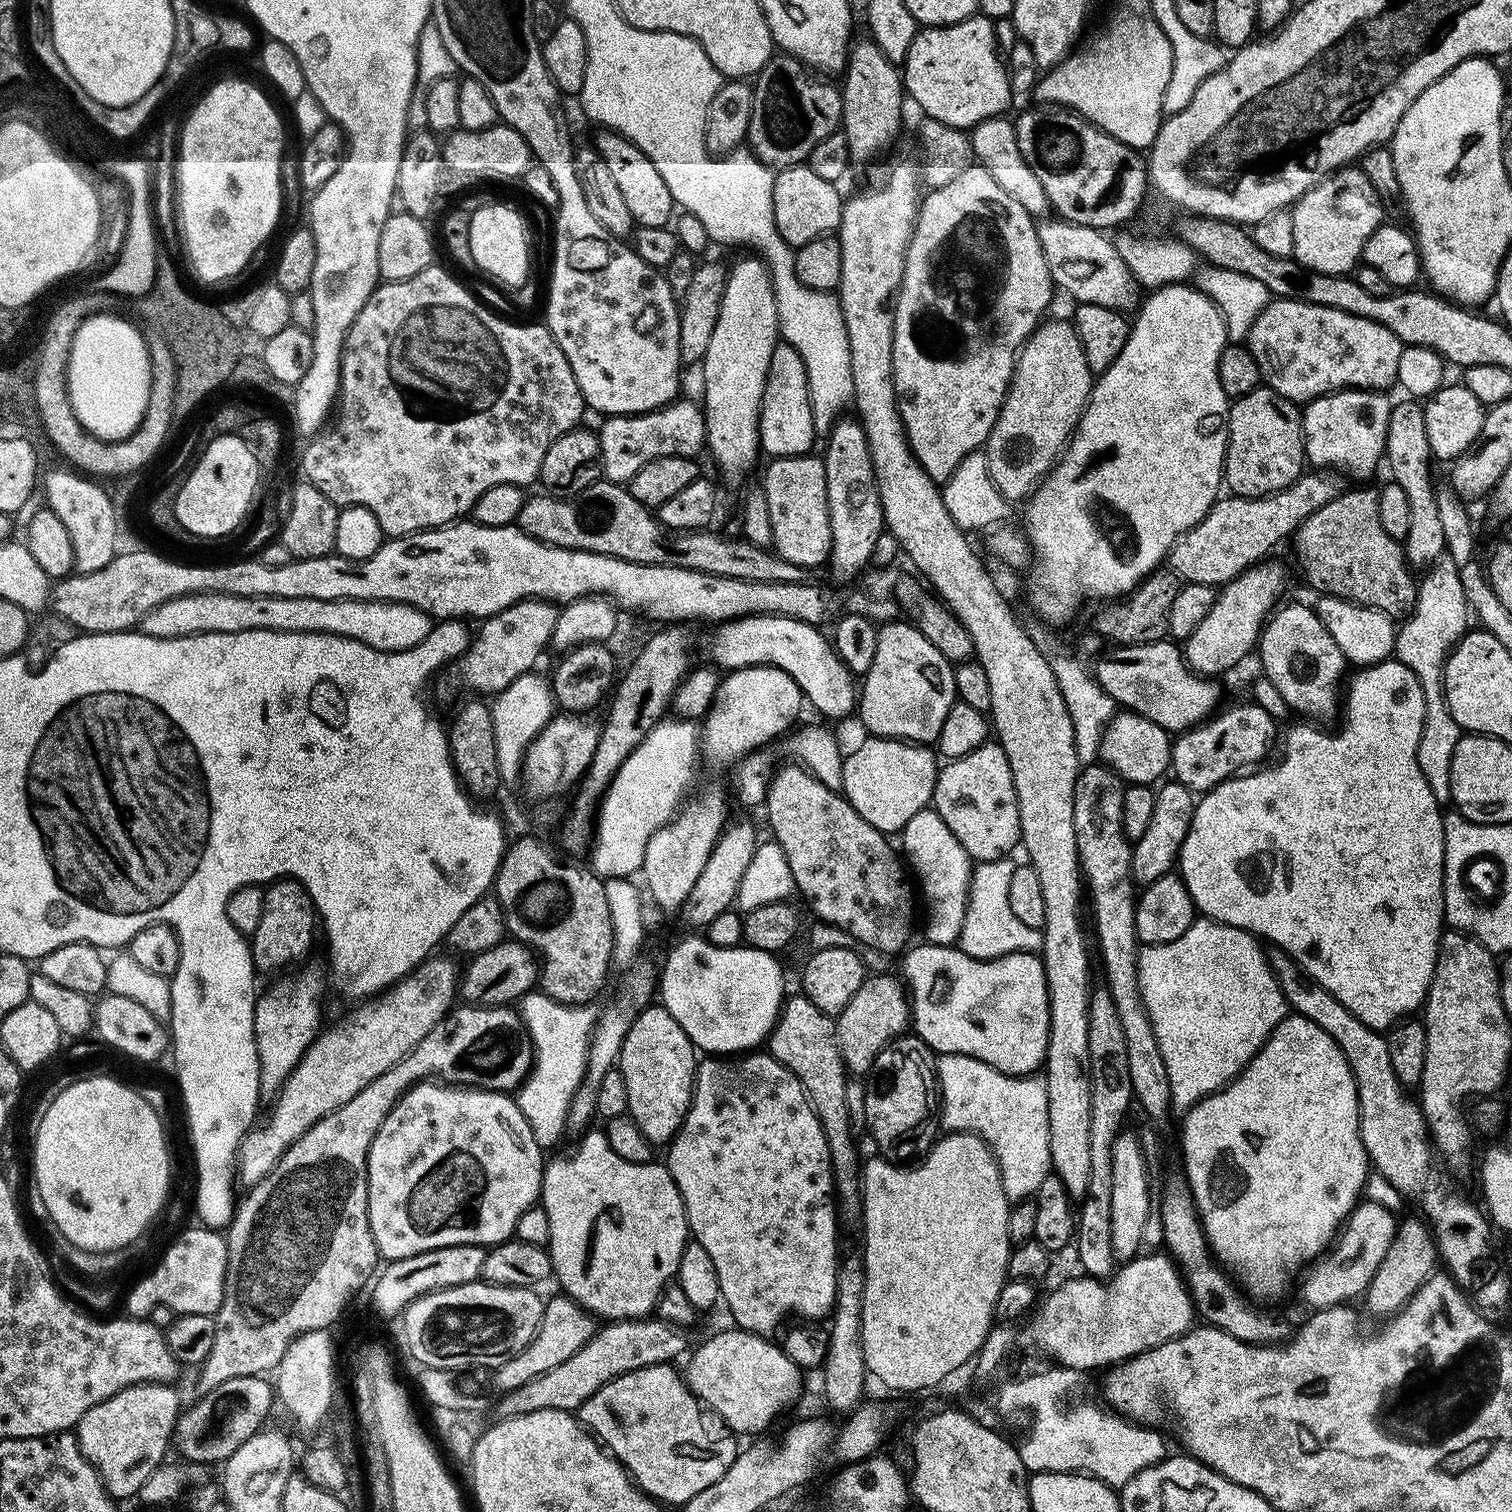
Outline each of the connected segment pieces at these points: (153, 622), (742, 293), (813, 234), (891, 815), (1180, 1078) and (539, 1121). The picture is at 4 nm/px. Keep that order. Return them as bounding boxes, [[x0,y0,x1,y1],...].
[[142,592,434,652],[702,259,781,476],[773,163,845,250],[842,736,938,833],[1136,918,1289,1114],[514,990,597,1150]]

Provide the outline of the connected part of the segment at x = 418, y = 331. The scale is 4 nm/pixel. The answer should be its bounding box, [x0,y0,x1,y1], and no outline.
[300,266,586,537]

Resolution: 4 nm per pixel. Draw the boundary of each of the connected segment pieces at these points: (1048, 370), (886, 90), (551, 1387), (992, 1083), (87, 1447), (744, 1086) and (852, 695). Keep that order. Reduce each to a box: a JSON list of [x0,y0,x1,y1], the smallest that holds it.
[[986,323,1094,502],[842,42,906,165],[500,1318,688,1416],[938,1054,1052,1202],[74,1383,182,1502],[666,1054,838,1337],[711,616,858,720]]

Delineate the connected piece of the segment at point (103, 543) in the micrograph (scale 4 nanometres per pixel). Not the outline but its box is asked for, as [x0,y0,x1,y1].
[42,471,116,573]

